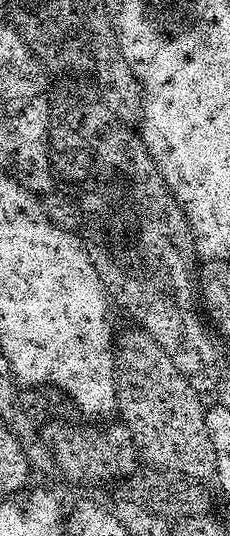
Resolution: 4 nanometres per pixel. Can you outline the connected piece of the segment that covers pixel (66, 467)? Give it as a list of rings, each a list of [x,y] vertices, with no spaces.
[[[47,421],[40,429],[40,438],[50,451],[52,464],[68,481],[76,485],[100,485],[103,481],[123,482],[138,467],[138,454],[134,439],[123,423],[84,423]]]

